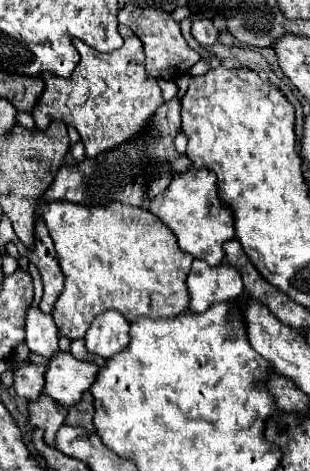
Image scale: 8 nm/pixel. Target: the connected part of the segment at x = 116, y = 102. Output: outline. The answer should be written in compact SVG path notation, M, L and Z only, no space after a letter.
M123 25L119 27L119 33L125 43L121 49L111 53L99 53L79 41L81 61L73 75L63 79L55 73L43 73L41 79L45 81L45 89L31 111L37 129L45 129L51 119L61 119L63 123L73 125L81 135L89 159L95 159L97 153L135 137L163 103L157 79L149 77L145 71L143 45L139 37Z

